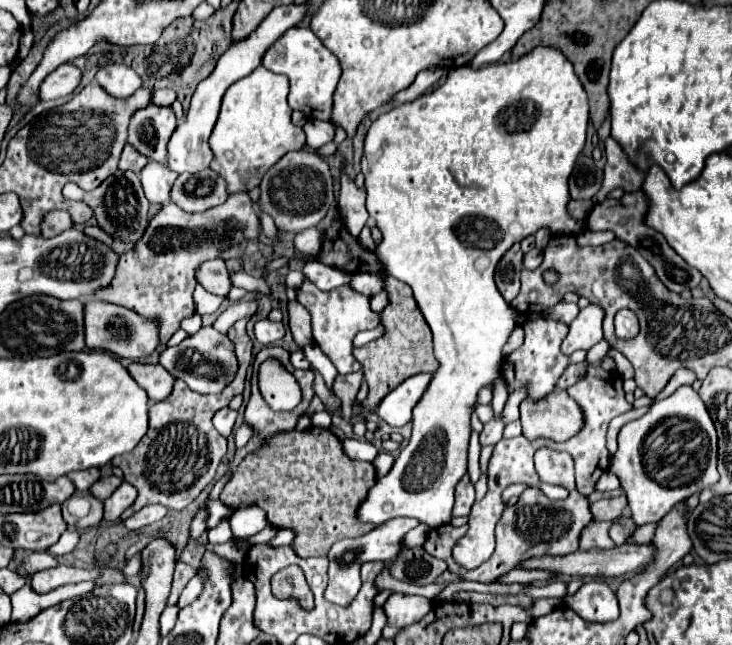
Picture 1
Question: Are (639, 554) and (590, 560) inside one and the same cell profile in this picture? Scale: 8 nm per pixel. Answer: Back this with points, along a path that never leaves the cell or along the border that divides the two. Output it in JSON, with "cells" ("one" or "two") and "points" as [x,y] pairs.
{"cells":"one","points":[[615,557]]}

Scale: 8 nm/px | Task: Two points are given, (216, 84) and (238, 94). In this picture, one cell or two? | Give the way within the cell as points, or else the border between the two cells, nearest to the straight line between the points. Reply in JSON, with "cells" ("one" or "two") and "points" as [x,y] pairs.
{"cells":"two","points":[[210,168],[214,159],[214,153],[210,148],[209,139],[220,113],[223,97],[233,83],[236,83],[239,79],[244,79],[262,64]]}

